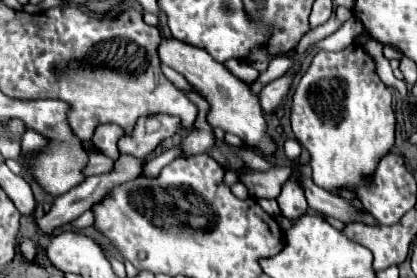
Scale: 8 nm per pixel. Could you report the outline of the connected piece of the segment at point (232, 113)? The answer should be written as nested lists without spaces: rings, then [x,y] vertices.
[[[176,38],[162,40],[162,44],[158,48],[158,54],[160,54],[160,60],[164,64],[168,64],[176,72],[180,72],[188,80],[188,84],[194,88],[194,92],[198,96],[202,96],[210,104],[210,110],[208,110],[208,116],[206,116],[206,120],[208,120],[210,126],[220,126],[222,130],[240,136],[246,146],[258,150],[262,156],[276,154],[278,146],[272,140],[272,136],[268,134],[268,126],[266,126],[260,102],[246,88],[246,82],[234,78],[208,52],[202,52],[200,48],[194,48],[194,46],[190,46],[186,42],[180,42]]]

